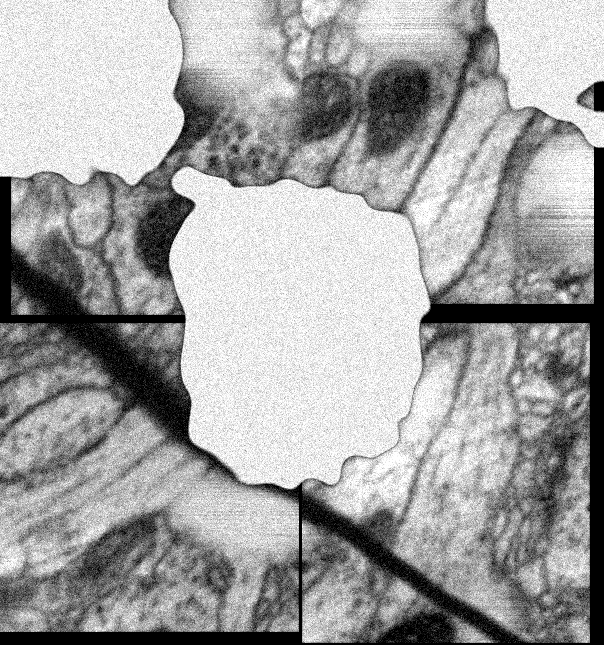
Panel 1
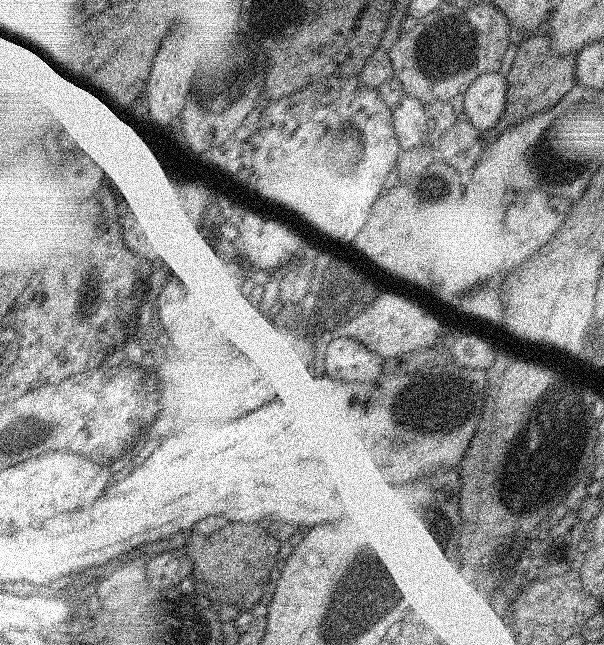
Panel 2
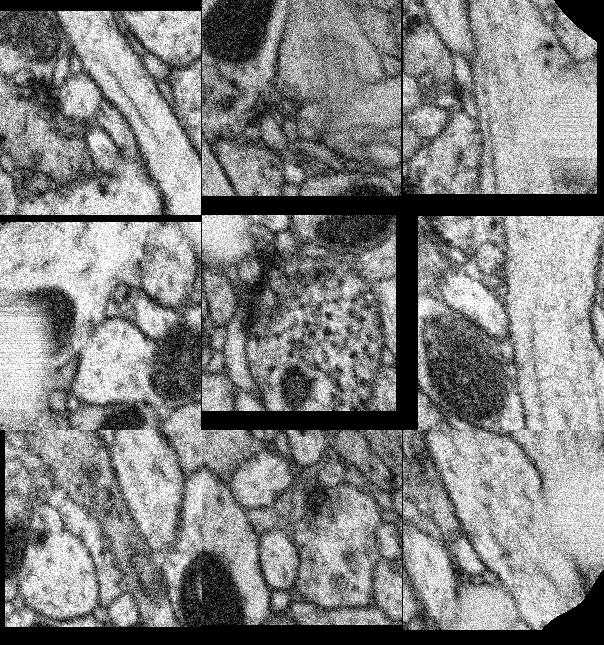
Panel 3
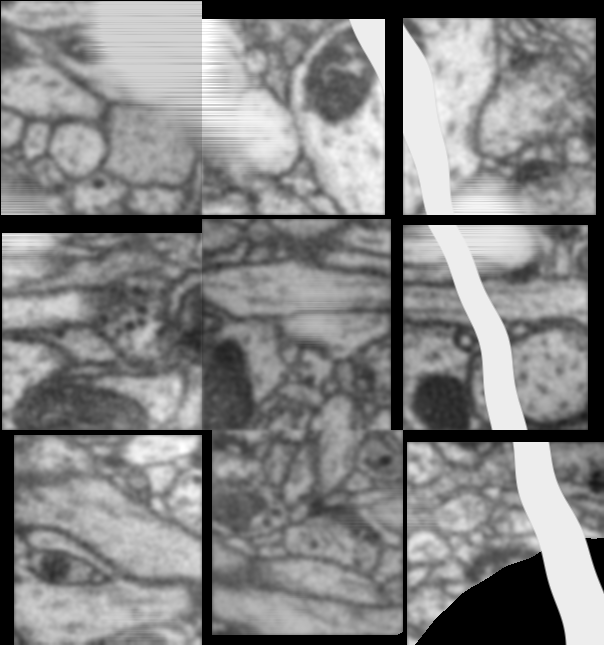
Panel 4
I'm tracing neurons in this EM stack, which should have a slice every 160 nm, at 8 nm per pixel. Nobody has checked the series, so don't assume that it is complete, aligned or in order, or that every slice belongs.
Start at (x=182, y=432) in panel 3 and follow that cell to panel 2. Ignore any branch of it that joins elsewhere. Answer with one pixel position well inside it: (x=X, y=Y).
(x=405, y=232)

